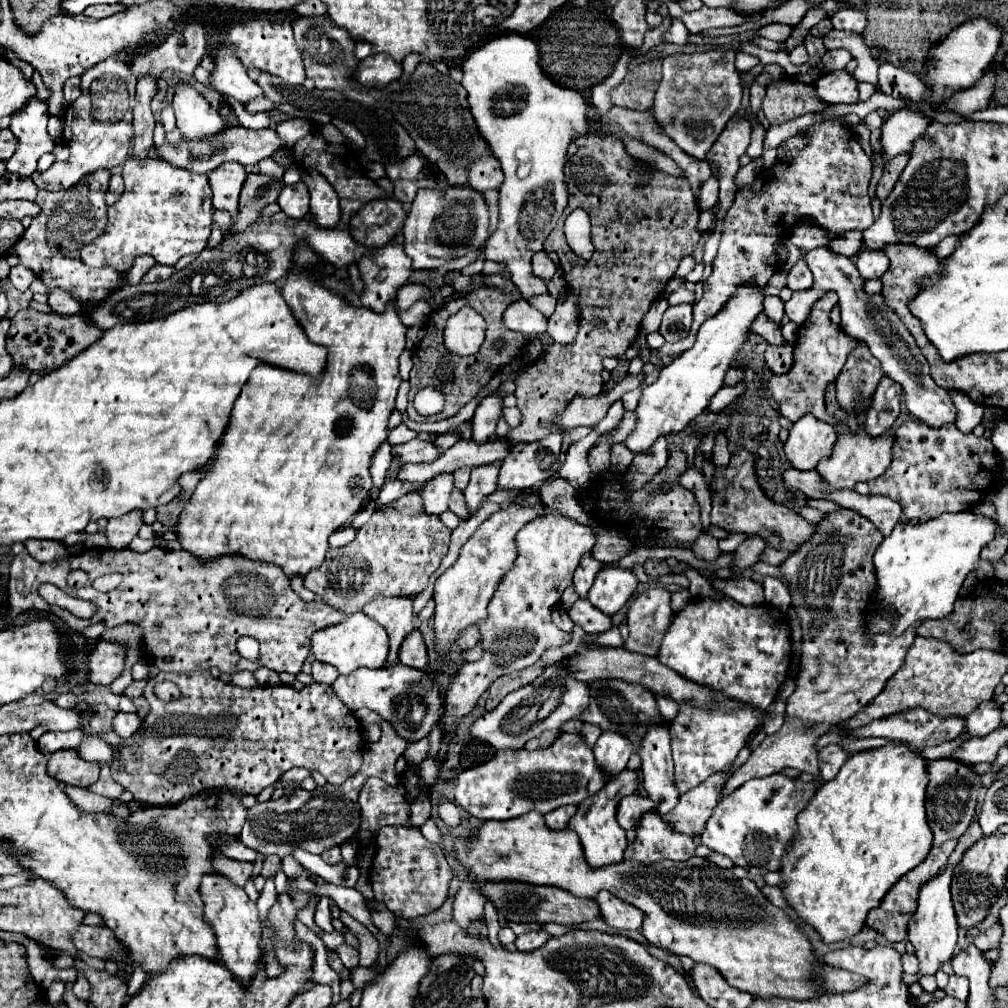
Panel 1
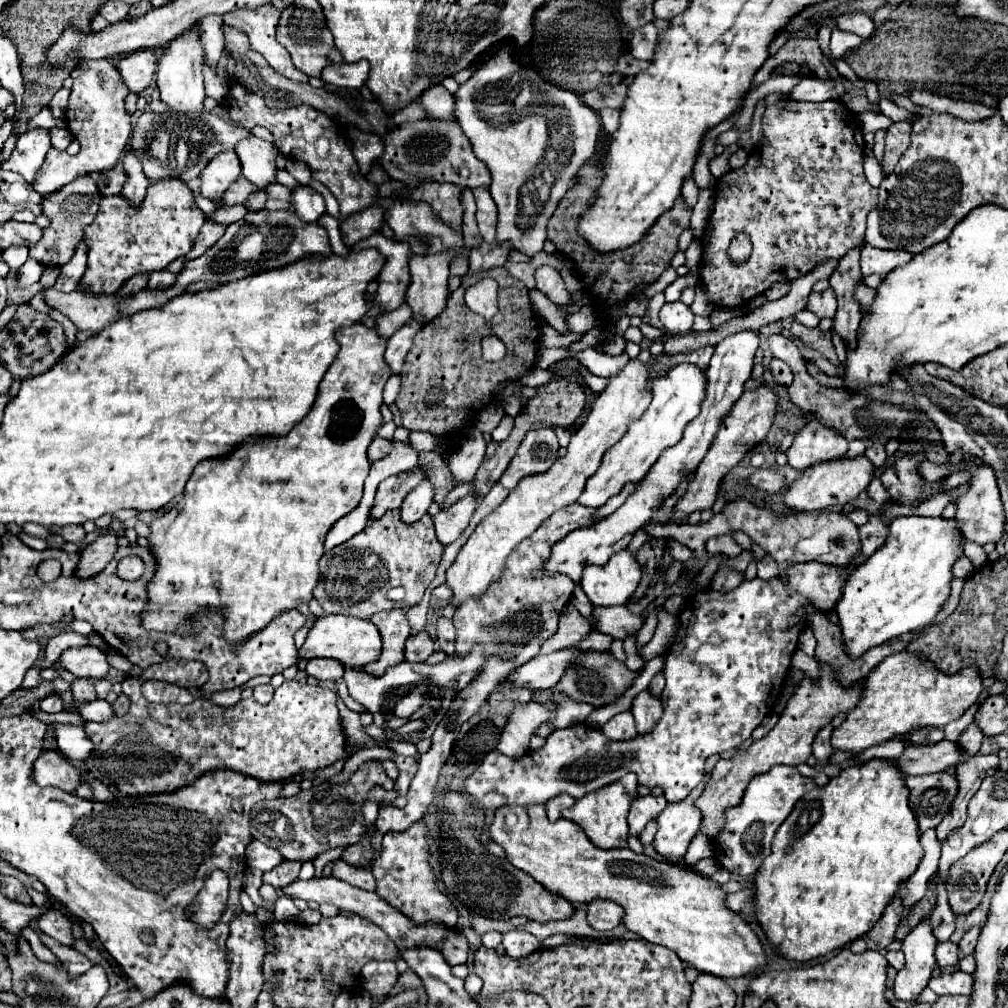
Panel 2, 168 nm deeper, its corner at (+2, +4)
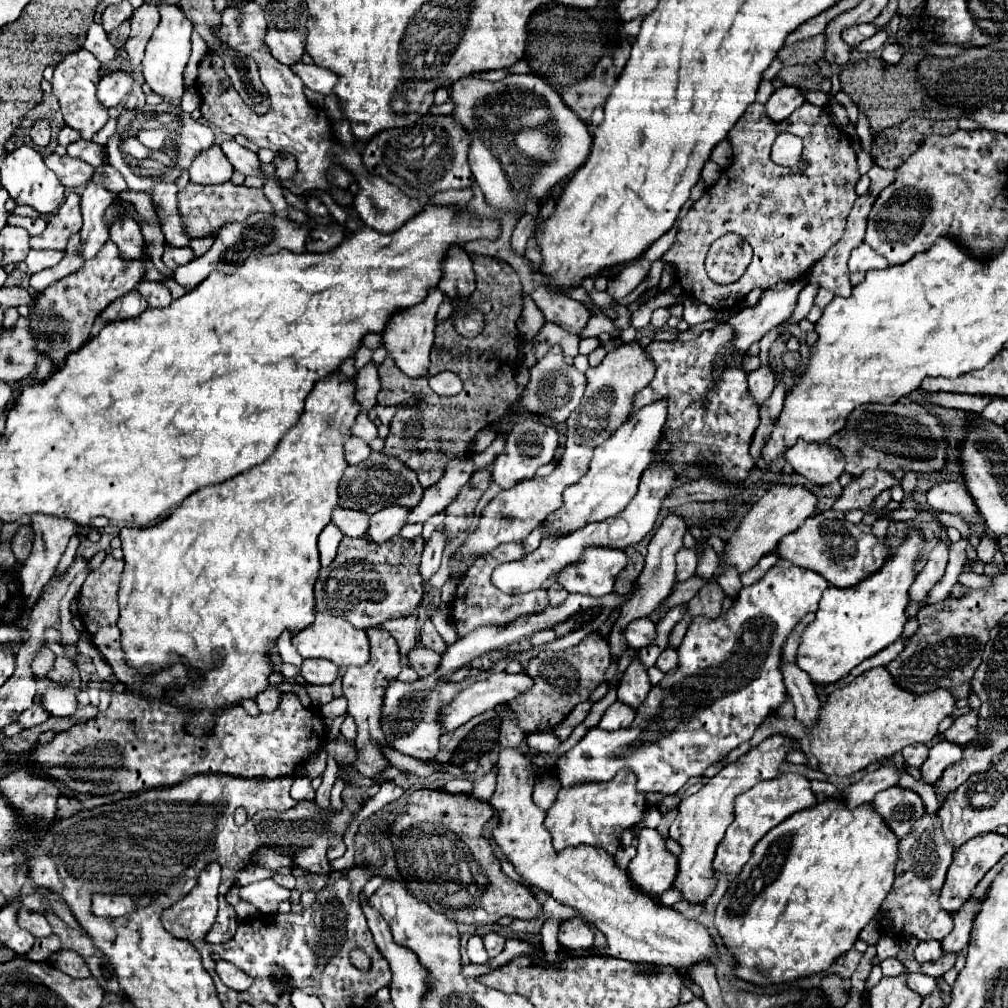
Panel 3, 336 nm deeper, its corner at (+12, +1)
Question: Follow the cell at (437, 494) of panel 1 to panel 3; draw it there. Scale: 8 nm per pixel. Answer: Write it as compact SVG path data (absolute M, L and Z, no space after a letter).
M386 507L370 517L370 527L366 533L372 541L384 543L402 531L406 525L406 515L410 515L410 511L412 509L408 507Z

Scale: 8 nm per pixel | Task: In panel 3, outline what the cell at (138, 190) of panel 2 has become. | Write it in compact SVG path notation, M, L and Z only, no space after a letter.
M114 219L110 225L110 239L120 247L122 257L134 259L142 257L142 233L140 225L134 223L134 219Z

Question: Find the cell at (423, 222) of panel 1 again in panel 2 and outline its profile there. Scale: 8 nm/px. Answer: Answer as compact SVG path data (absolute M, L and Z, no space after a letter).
M448 252L410 256L410 286L404 302L422 326L442 316L448 302Z

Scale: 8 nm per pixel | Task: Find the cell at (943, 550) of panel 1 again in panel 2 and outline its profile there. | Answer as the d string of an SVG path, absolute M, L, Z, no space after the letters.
M940 516L894 518L894 522L890 524L888 544L852 570L852 574L844 584L840 602L836 604L838 628L842 632L846 654L850 658L860 658L866 650L880 646L894 636L902 636L916 628L928 626L940 612L944 600L950 596L950 580L954 578L952 566L960 558L962 550L964 550L964 536L960 534L956 520L944 520Z

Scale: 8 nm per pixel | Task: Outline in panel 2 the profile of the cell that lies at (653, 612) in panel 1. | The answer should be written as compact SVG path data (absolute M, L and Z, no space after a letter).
M664 608L660 610L658 614L658 628L654 632L654 638L640 650L640 656L644 660L652 660L656 656L660 656L662 652L666 652L670 648L670 644L674 642L676 634L678 634L678 628L680 628L680 622L676 616L668 614Z

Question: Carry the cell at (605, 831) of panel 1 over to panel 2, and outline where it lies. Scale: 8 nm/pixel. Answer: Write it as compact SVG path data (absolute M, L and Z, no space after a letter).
M626 774L624 778L578 798L572 808L566 808L562 812L562 816L572 820L574 824L578 824L586 832L586 836L592 840L592 844L596 844L598 848L604 848L604 850L624 848L624 846L628 846L628 822L626 822L626 818L630 812L630 804L636 798L638 798L636 774Z

